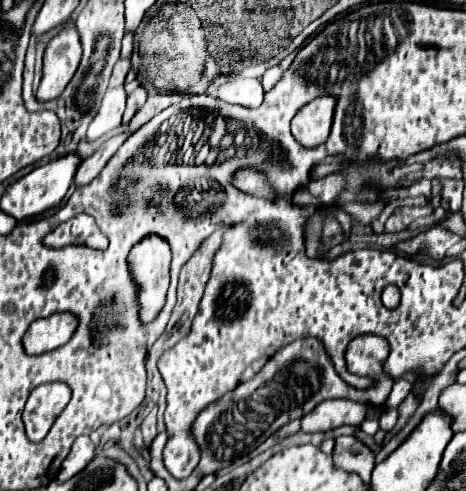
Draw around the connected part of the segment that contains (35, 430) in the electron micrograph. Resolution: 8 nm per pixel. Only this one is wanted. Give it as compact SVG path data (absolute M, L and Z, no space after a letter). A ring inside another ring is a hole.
M45 383L33 389L23 413L27 437L31 441L41 441L69 399L71 389L65 383Z

